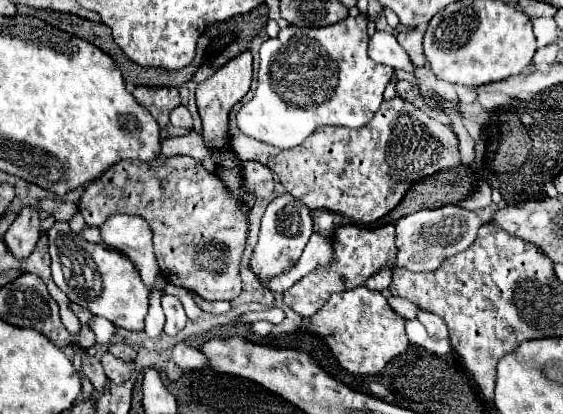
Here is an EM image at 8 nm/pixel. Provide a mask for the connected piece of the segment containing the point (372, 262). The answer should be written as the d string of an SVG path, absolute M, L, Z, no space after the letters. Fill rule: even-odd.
M357 224L339 226L331 236L333 246L333 262L325 268L313 270L305 274L297 284L283 292L285 304L289 304L301 316L313 316L323 304L327 304L333 292L343 292L355 286L363 286L369 276L379 272L381 268L391 268L397 260L397 246L395 246L395 226L385 224L379 228L365 228Z

